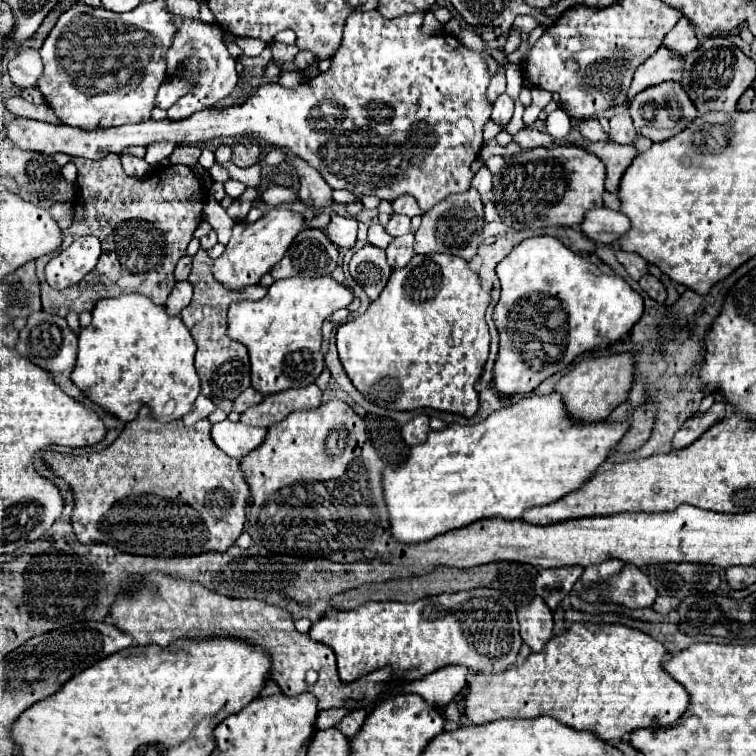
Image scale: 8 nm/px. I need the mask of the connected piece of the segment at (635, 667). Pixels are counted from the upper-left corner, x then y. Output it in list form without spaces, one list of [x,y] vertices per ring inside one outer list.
[[[573,623],[571,629],[567,633],[555,635],[539,653],[531,653],[521,665],[515,665],[507,671],[501,673],[471,673],[467,677],[469,683],[469,693],[465,697],[465,715],[471,719],[471,723],[479,725],[479,723],[491,723],[497,719],[531,719],[531,717],[539,717],[539,715],[551,715],[555,719],[559,719],[561,723],[573,727],[573,729],[589,729],[593,733],[597,733],[603,741],[613,741],[613,739],[621,739],[625,733],[631,733],[639,727],[667,727],[673,725],[689,707],[689,693],[683,689],[683,685],[679,685],[677,681],[671,679],[669,673],[665,673],[663,669],[663,657],[667,655],[667,649],[663,647],[663,643],[659,643],[657,639],[653,639],[651,635],[633,629],[633,627],[625,627],[621,623]]]

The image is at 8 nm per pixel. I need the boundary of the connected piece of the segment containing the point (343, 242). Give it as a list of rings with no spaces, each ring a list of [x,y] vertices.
[[[331,215],[325,233],[337,247],[353,247],[357,241],[357,221],[345,215]]]

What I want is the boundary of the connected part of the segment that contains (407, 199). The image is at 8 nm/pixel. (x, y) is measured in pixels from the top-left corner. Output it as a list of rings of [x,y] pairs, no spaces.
[[[411,195],[397,197],[397,199],[393,201],[393,211],[395,211],[395,213],[401,213],[401,215],[407,215],[407,217],[421,215],[421,209],[419,209],[415,197],[411,197]]]

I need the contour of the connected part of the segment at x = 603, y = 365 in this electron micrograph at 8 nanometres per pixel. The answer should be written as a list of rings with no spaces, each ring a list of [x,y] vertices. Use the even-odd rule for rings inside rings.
[[[629,353],[595,357],[595,359],[583,359],[567,375],[563,375],[555,385],[555,393],[561,395],[565,411],[573,423],[577,425],[595,423],[603,421],[617,405],[621,405],[627,399],[631,381],[633,381],[633,359]]]

